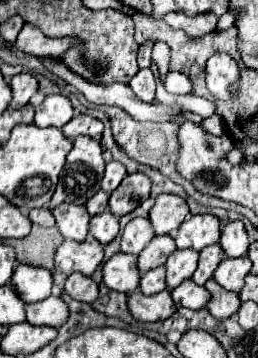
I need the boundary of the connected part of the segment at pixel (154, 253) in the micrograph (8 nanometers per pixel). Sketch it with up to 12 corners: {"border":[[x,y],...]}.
{"border":[[170,235],[154,237],[138,255],[138,271],[164,265],[176,249]]}

